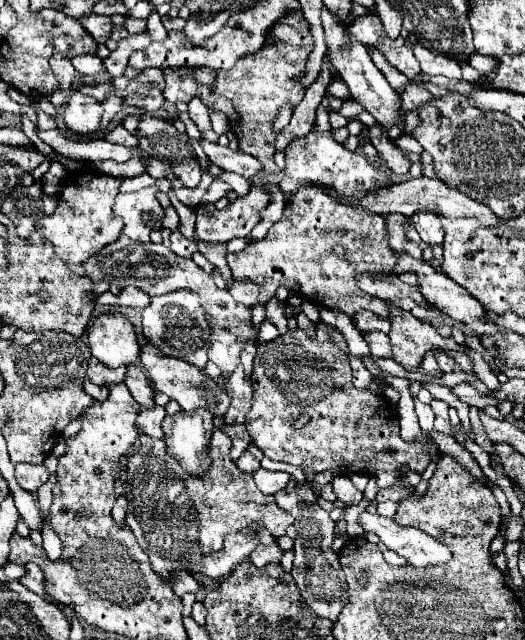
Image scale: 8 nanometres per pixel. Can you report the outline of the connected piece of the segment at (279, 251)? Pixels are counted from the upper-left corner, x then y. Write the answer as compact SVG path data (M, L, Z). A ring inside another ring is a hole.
M299 187L297 193L287 199L283 217L275 227L271 227L267 241L247 245L241 253L227 255L227 263L233 271L233 281L259 285L257 305L266 305L279 287L287 287L289 291L311 299L319 307L339 309L347 315L367 309L387 319L385 301L369 297L355 281L355 273L363 269L391 271L395 255L389 247L385 227L382 215L337 203L321 189Z

